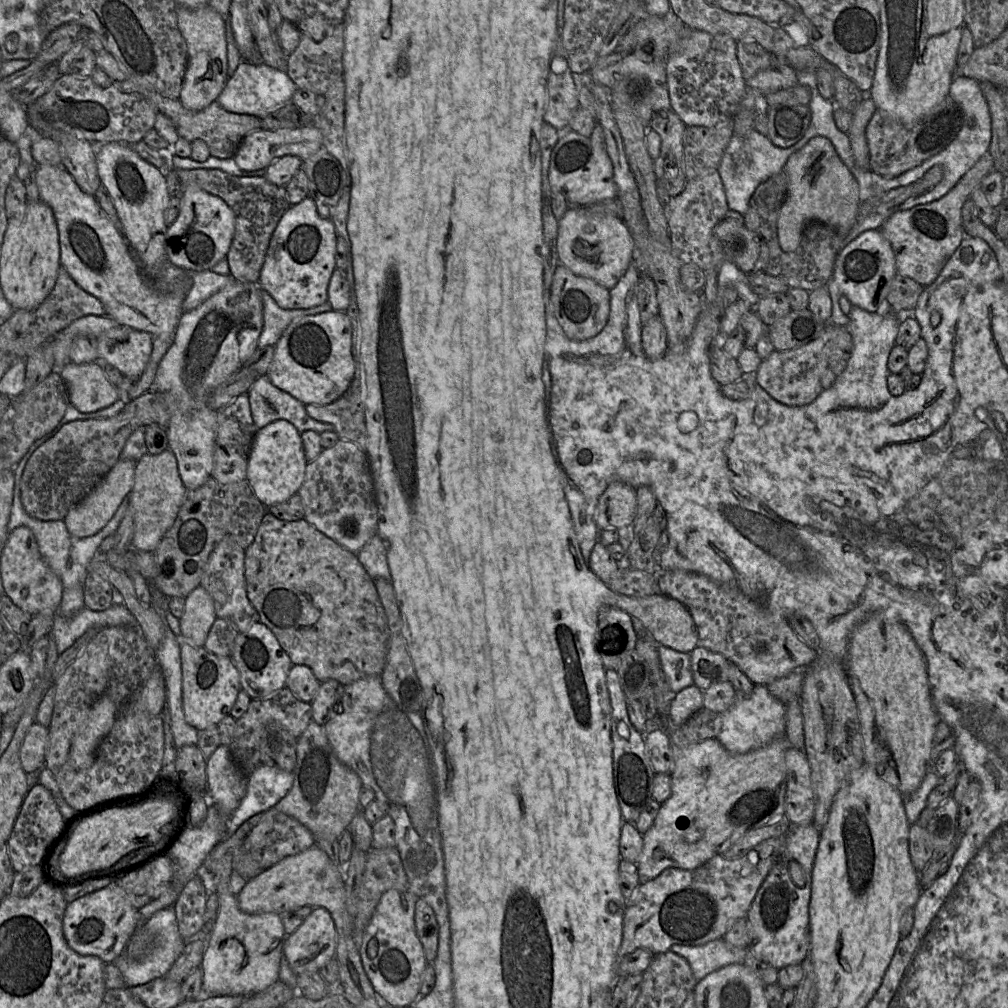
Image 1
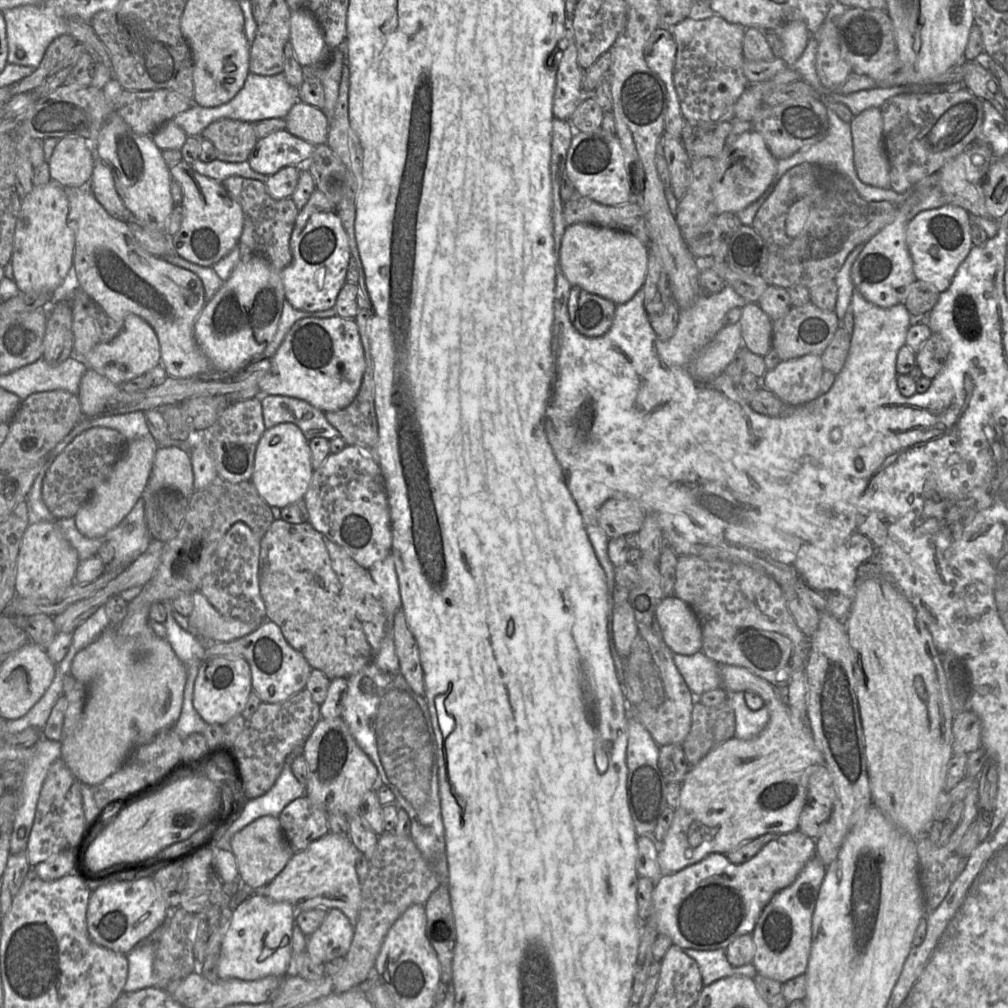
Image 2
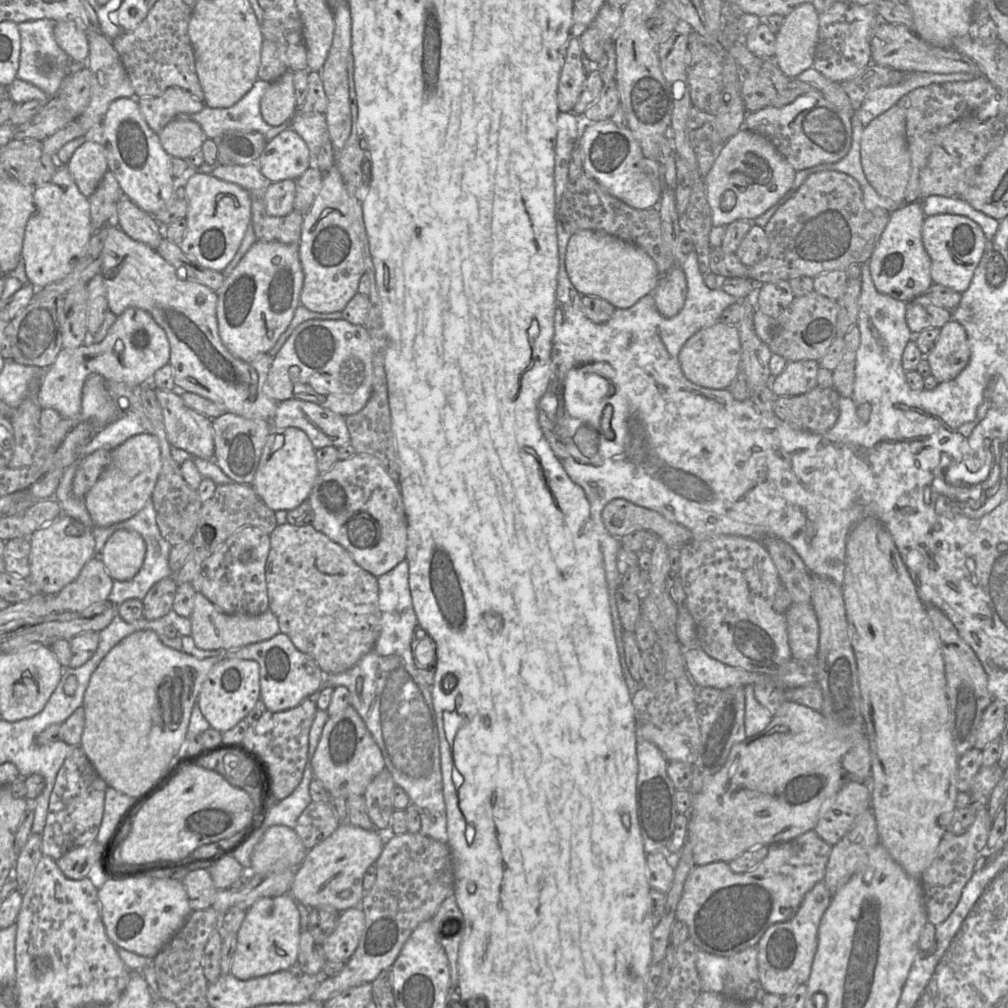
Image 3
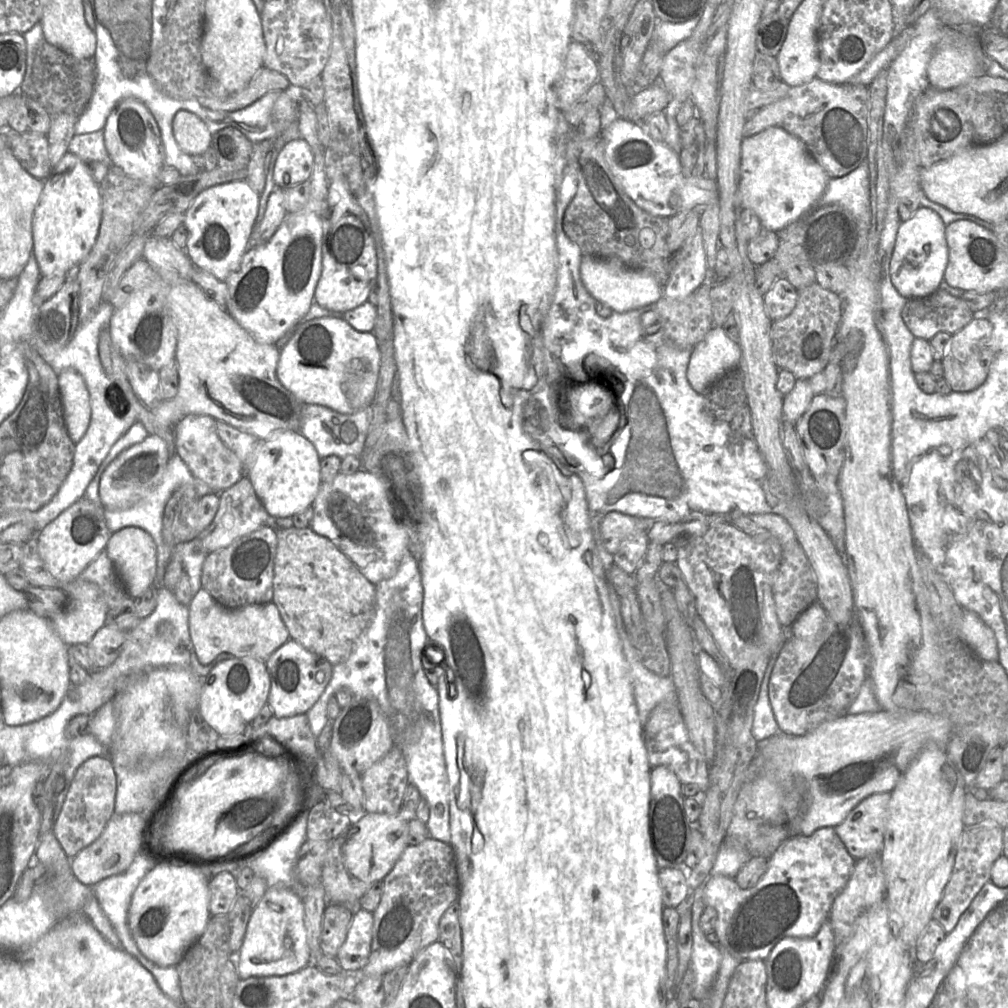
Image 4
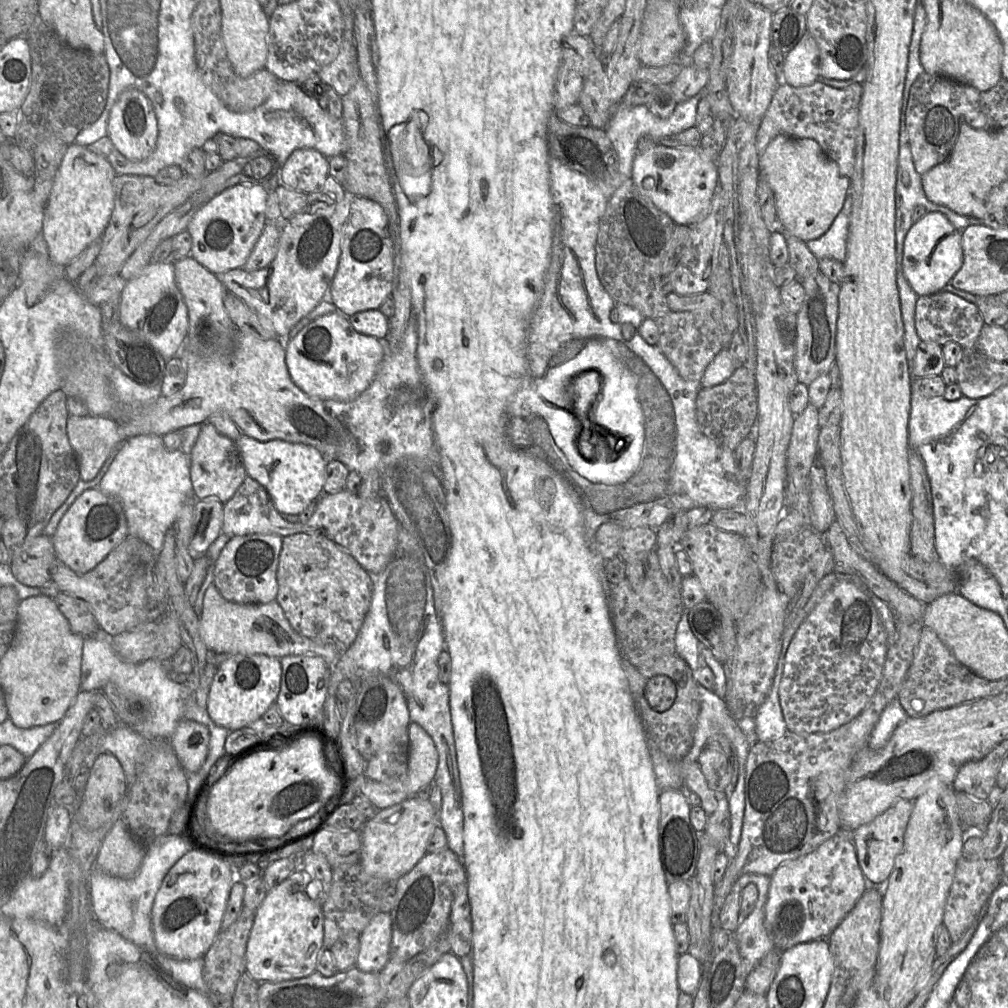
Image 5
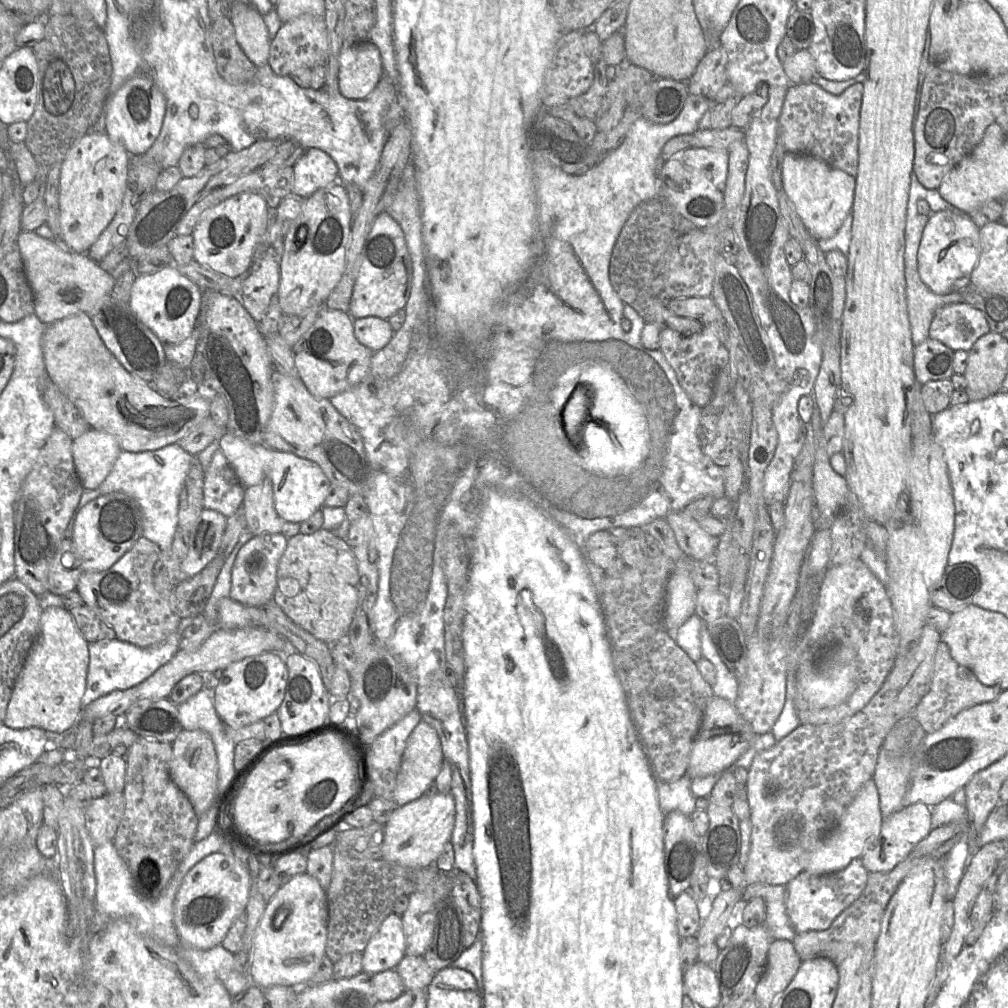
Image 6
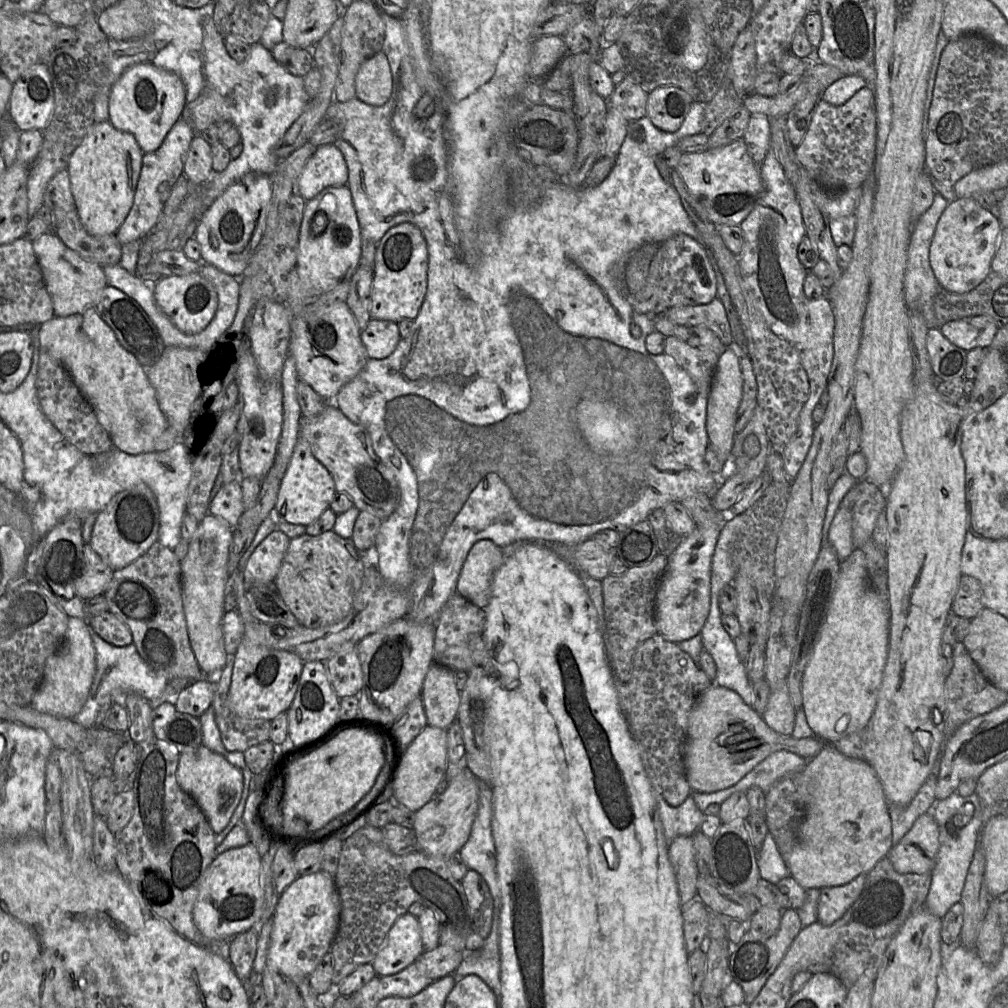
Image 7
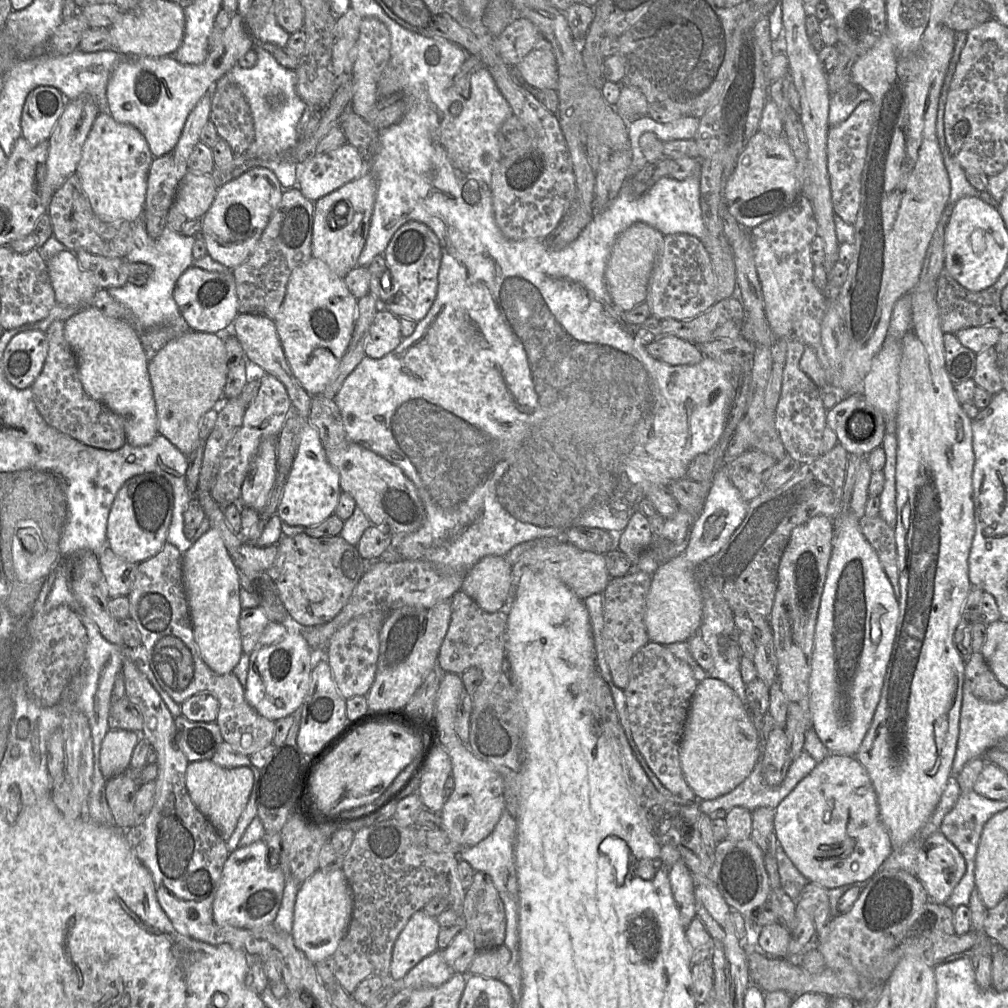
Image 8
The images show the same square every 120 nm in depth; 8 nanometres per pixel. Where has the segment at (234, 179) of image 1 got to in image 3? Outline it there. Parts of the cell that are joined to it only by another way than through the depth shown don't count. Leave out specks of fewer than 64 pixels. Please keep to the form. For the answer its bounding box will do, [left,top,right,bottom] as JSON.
[249,188,303,244]

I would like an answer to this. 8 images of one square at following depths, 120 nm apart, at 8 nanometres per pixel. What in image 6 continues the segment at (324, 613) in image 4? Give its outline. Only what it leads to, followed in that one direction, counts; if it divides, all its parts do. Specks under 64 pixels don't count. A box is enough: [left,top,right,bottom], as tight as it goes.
[272,529,359,644]

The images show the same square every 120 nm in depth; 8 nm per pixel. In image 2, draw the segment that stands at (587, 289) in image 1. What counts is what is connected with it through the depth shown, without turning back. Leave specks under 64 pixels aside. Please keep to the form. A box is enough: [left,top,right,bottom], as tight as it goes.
[567,286,616,337]

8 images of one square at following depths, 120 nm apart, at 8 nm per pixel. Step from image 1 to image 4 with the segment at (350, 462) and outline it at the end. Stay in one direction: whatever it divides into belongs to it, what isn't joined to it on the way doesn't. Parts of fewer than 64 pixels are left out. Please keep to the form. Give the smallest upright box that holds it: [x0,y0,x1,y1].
[311,469,409,585]

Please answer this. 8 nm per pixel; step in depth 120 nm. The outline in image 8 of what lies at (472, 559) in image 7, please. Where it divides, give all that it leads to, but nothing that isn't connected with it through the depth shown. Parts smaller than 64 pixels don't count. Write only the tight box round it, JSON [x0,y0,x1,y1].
[461,555,512,611]

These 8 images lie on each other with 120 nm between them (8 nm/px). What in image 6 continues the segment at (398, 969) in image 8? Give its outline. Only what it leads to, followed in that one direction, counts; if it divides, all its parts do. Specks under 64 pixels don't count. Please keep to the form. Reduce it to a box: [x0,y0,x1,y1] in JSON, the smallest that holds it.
[362,913,405,974]

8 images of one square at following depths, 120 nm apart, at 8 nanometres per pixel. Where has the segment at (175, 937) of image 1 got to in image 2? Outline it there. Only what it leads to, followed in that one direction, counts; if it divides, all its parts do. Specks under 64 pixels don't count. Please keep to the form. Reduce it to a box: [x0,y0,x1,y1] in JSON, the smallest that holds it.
[124,938,157,992]

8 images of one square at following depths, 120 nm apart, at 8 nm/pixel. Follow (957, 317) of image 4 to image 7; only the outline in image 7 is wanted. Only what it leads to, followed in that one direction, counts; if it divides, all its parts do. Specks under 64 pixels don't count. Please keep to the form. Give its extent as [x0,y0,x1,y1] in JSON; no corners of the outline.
[940,316,998,351]

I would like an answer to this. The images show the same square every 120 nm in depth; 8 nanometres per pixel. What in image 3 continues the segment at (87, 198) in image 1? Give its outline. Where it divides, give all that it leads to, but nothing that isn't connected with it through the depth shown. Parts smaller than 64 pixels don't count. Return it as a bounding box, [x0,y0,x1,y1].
[99,225,278,421]

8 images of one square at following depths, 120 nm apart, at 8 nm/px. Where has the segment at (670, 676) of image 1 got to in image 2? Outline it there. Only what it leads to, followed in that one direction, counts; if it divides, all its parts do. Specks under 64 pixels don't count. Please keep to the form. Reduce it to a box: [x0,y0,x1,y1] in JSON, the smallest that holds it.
[673,650,721,696]

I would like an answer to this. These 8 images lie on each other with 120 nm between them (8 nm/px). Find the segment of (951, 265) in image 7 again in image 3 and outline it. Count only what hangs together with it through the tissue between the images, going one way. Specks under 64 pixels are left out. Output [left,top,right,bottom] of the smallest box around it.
[866,201,933,302]

